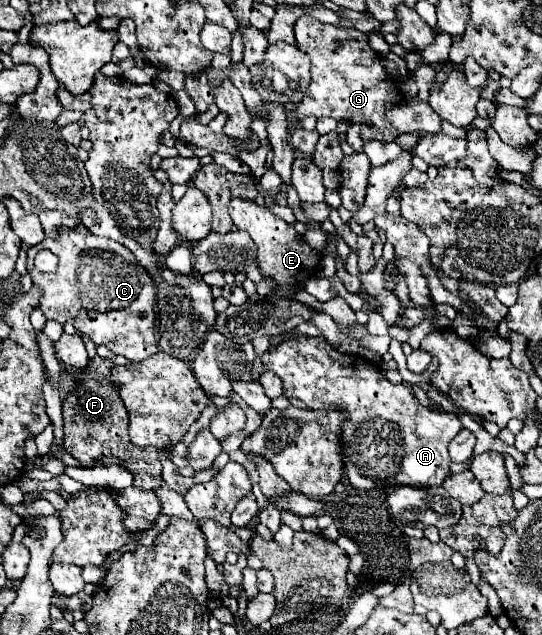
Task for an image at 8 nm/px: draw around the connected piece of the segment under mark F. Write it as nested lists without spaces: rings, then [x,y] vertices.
[[[95,354],[89,364],[81,368],[81,372],[75,372],[79,382],[63,400],[63,446],[81,466],[97,466],[103,458],[115,456],[121,460],[121,468],[133,474],[133,486],[143,490],[157,490],[163,484],[163,462],[159,458],[161,450],[153,446],[137,448],[131,444],[127,432],[129,416],[125,412],[125,404],[121,404],[121,396],[117,396],[117,390],[113,390],[109,380],[109,366],[113,366],[113,360]]]

